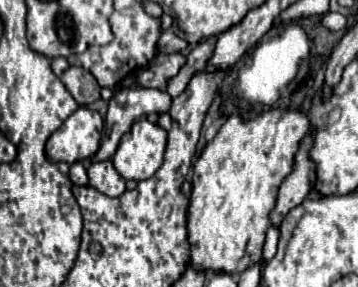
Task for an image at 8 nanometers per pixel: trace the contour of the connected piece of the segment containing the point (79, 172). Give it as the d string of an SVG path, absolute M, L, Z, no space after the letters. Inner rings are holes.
M74 163L70 167L70 181L74 185L86 185L88 183L88 177L86 177L86 169L82 163Z

